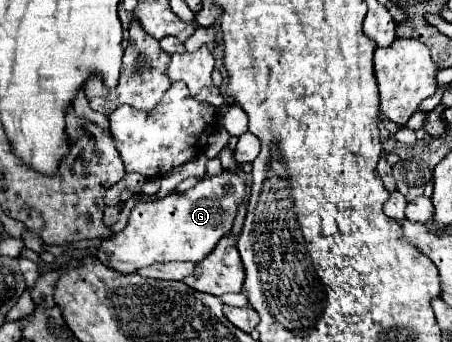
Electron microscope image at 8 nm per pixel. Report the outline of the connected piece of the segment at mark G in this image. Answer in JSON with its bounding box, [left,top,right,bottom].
[95,171,245,275]

